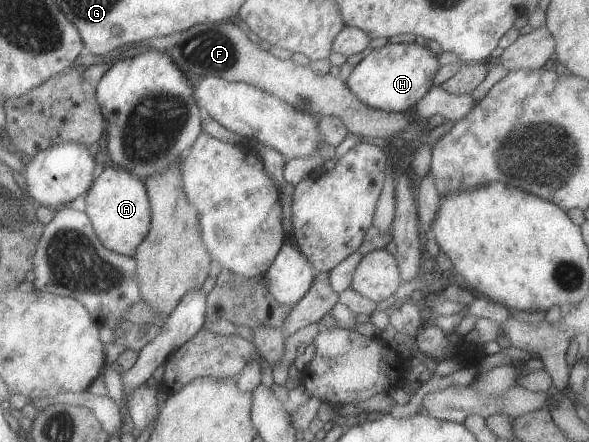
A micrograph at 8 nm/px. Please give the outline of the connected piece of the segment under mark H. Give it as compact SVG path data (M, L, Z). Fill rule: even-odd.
M415 42L387 43L380 48L370 48L366 56L352 67L344 84L362 104L370 108L388 112L411 111L417 101L430 90L439 66L437 55L426 46Z

